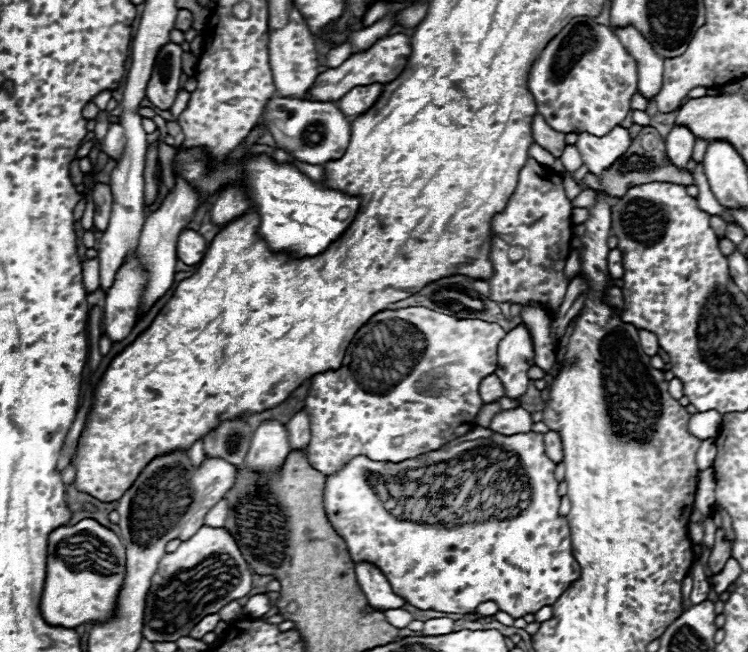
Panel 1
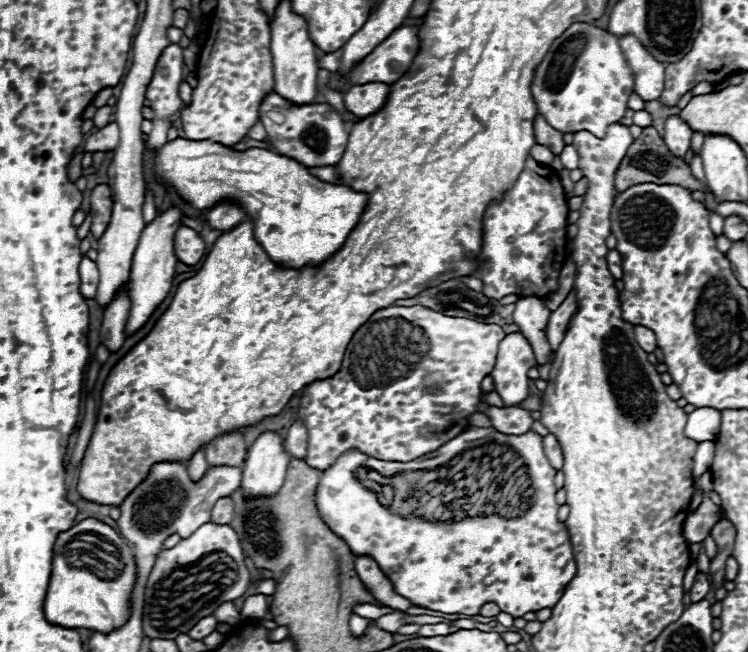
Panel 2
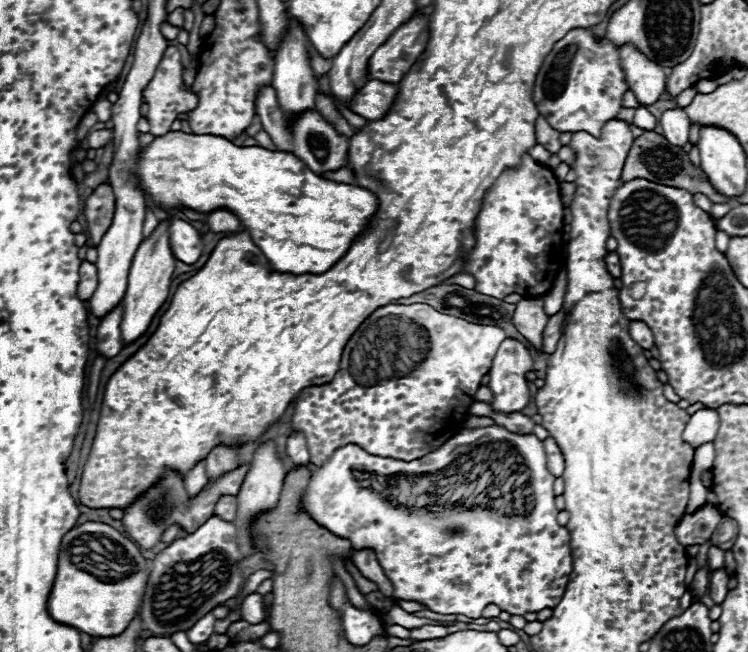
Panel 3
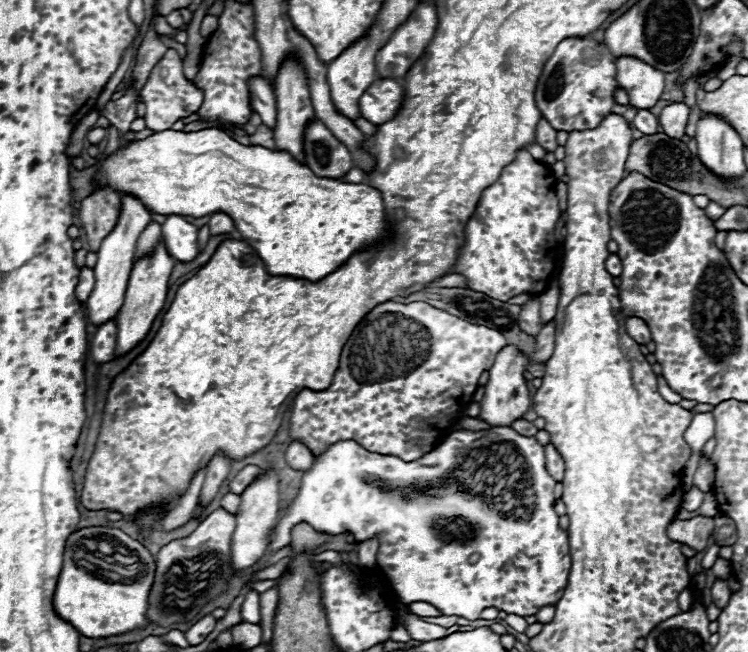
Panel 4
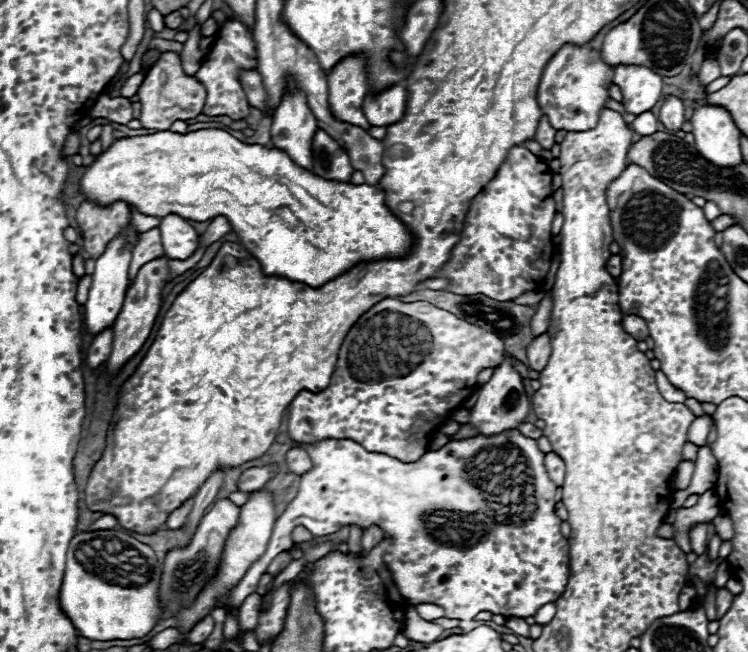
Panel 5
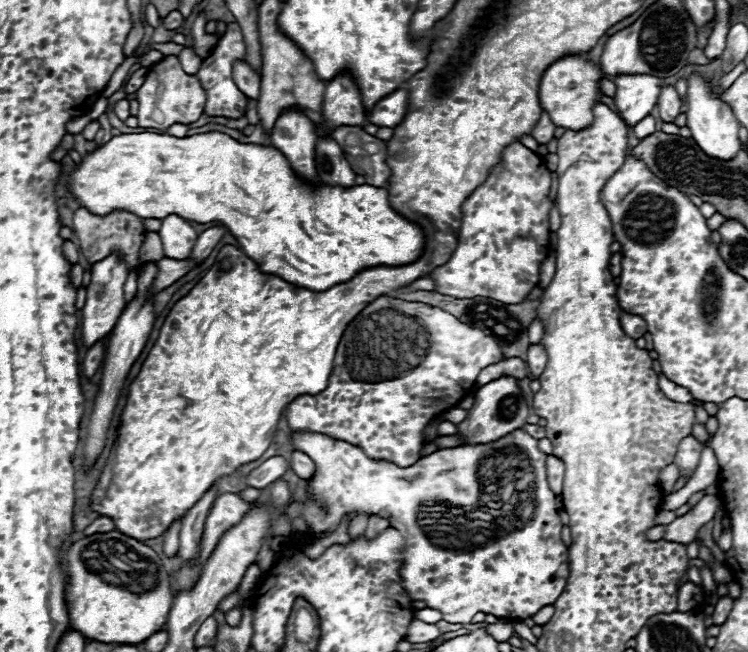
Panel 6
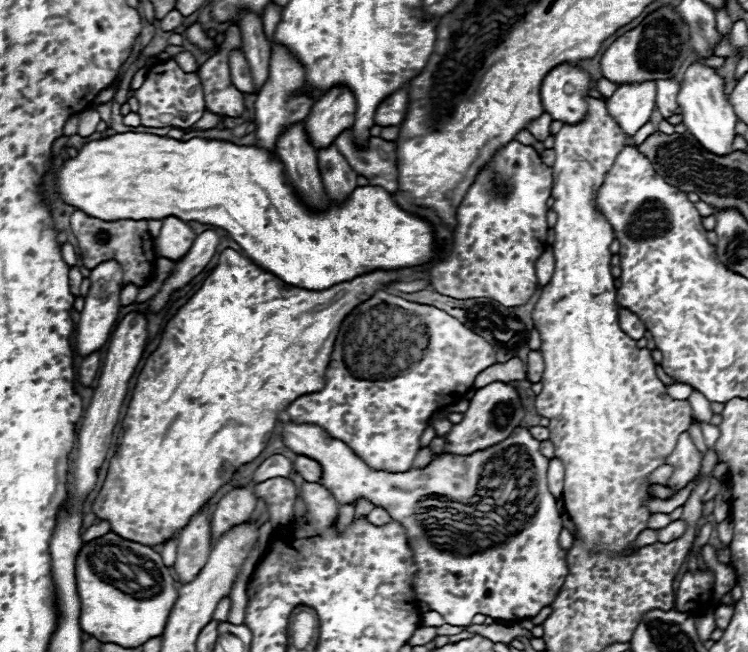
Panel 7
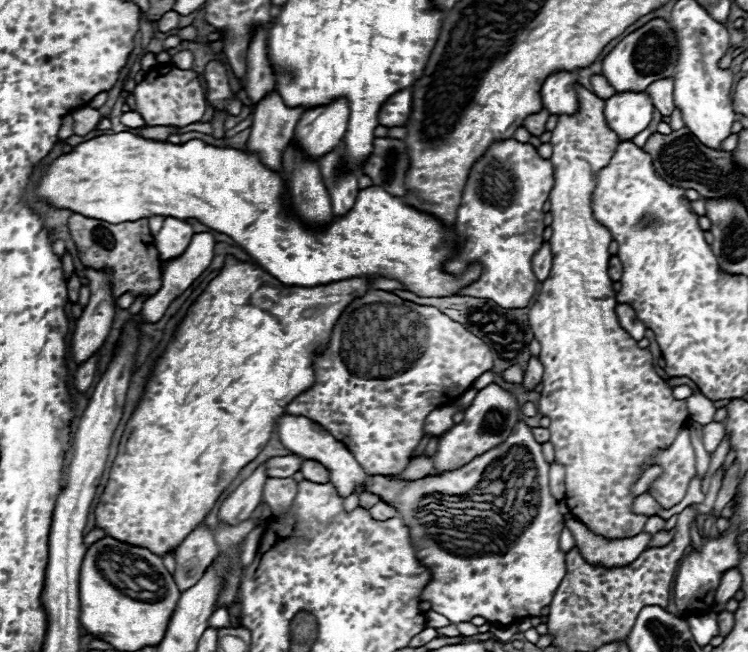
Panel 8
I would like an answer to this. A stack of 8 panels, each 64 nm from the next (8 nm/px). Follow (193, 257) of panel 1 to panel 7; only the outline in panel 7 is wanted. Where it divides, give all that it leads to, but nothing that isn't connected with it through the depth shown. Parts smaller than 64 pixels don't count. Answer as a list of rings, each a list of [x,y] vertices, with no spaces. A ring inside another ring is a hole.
[[[168,216],[162,220],[162,230],[158,234],[158,248],[160,248],[160,256],[162,258],[170,258],[170,260],[178,260],[184,258],[186,252],[190,250],[192,242],[194,242],[196,234],[194,230],[180,218],[176,216]]]

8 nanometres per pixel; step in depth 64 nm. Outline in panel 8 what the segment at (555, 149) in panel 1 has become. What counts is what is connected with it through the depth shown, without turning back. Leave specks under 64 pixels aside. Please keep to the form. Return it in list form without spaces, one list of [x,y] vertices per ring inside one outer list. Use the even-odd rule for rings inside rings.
[[[544,108],[544,110],[540,110],[538,114],[528,116],[522,126],[524,126],[530,134],[534,134],[534,136],[542,136],[542,134],[546,132],[546,120],[548,120],[548,116],[550,116],[550,112]]]

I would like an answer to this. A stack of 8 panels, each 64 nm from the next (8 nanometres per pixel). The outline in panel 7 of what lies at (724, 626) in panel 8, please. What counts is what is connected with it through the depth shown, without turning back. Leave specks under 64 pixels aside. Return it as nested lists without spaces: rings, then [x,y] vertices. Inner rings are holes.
[[[720,604],[720,606],[714,610],[714,620],[716,620],[716,626],[718,626],[720,630],[724,630],[724,628],[728,626],[730,618],[732,618],[732,606],[730,606],[730,604]]]

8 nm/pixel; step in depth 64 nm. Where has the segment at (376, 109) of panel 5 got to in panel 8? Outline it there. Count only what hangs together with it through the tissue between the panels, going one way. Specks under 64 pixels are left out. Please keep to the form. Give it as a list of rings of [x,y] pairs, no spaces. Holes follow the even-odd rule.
[[[400,90],[392,94],[378,112],[378,122],[382,126],[402,126],[412,110],[412,94],[410,90]]]

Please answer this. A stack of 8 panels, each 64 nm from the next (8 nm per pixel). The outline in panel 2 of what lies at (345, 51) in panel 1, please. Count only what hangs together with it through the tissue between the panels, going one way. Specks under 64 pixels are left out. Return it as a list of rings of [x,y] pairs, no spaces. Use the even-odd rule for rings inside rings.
[[[342,48],[336,50],[336,52],[330,52],[330,54],[326,54],[326,56],[322,56],[320,62],[318,62],[318,66],[320,66],[320,68],[326,68],[326,70],[338,70],[340,58],[342,58]]]

